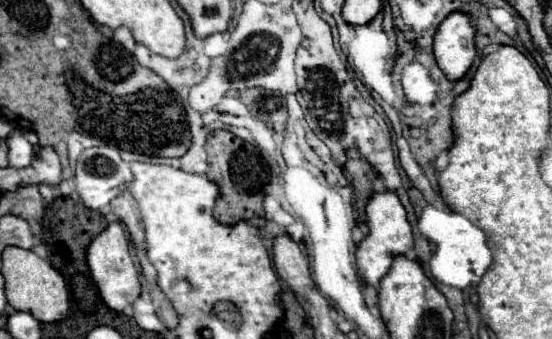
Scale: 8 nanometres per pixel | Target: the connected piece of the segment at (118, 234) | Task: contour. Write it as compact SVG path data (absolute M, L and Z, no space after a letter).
M119 222L109 224L89 246L87 250L87 264L91 270L91 276L99 288L101 298L105 300L105 304L115 310L115 312L123 312L125 306L133 304L139 294L141 294L141 282L139 282L139 272L131 260L129 254L129 242L125 238L125 232L121 228Z

